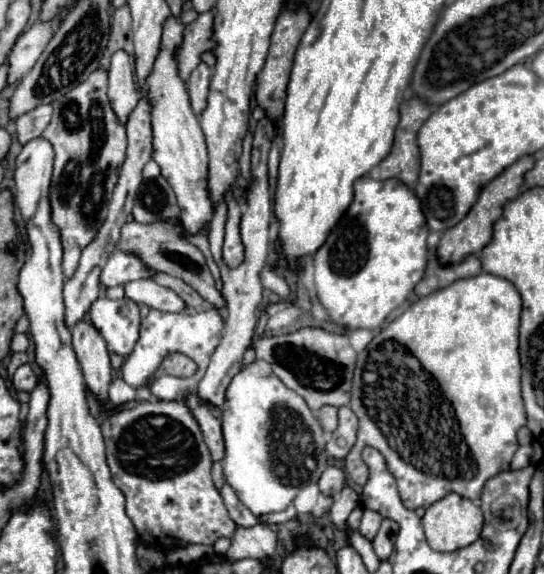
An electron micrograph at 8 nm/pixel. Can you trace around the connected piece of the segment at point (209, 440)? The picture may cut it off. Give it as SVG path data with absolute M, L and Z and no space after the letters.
M195 398L195 404L189 404L189 410L201 426L205 444L209 446L213 460L221 460L225 456L225 444L221 432L221 414L223 414L221 408Z

